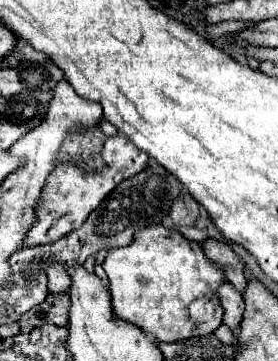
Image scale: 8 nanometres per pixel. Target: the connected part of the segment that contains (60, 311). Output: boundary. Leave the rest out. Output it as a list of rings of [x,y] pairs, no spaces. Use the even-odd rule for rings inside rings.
[[[69,293],[47,295],[47,299],[37,305],[37,309],[29,309],[19,319],[21,331],[31,333],[31,329],[41,327],[45,323],[53,325],[67,325],[69,323]]]

